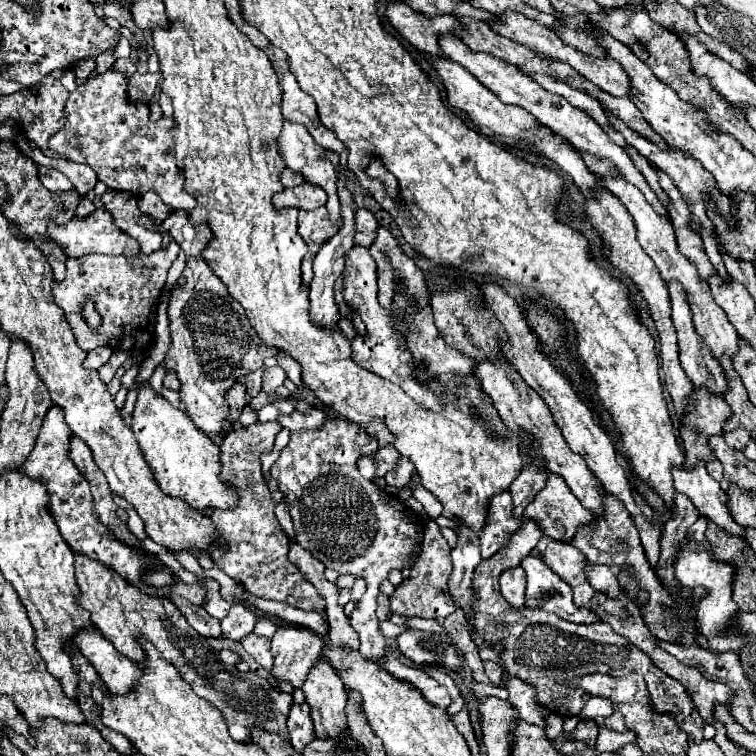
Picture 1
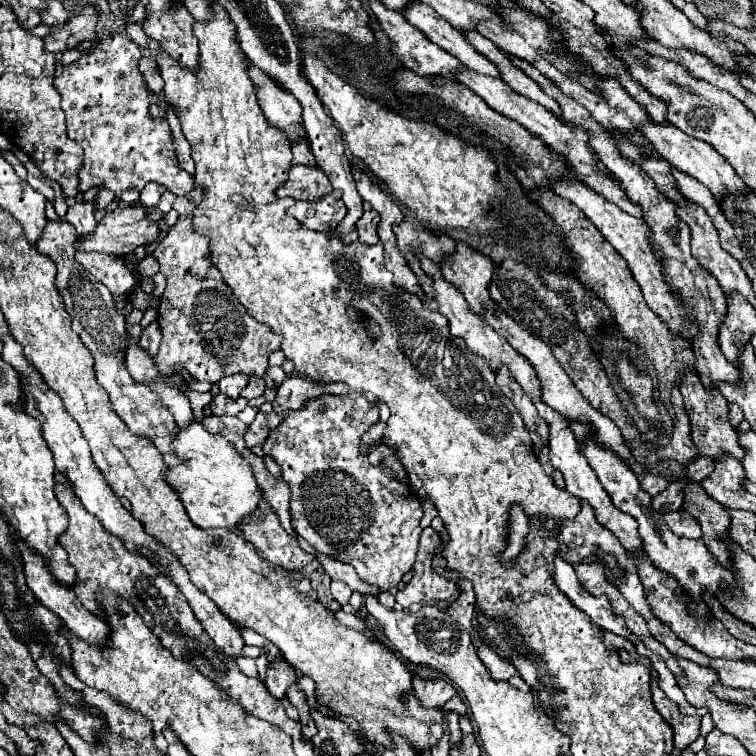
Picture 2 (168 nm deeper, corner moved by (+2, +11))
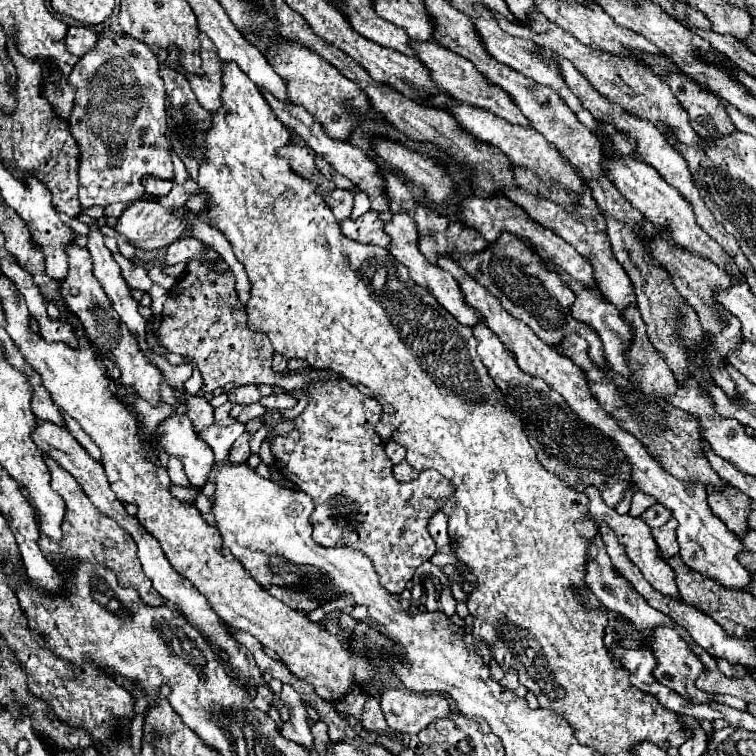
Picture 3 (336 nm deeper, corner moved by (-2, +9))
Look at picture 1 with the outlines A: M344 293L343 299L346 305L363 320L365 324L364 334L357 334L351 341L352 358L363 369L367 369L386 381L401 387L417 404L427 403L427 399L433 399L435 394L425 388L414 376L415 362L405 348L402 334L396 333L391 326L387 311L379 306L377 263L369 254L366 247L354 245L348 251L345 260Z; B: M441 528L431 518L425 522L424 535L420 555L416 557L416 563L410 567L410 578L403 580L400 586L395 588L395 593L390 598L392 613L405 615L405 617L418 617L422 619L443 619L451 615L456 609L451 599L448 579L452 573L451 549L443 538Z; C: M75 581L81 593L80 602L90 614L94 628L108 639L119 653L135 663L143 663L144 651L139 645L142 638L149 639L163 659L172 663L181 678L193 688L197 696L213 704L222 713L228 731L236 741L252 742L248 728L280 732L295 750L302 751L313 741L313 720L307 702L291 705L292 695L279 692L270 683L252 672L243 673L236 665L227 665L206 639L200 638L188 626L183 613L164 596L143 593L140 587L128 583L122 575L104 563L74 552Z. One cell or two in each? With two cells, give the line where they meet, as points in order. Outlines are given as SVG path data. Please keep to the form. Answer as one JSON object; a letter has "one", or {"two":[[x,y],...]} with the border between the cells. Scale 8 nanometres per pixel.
{"A":"one","B":"one","C":{"two":[[291,705],[285,722],[288,733],[287,737]]}}

